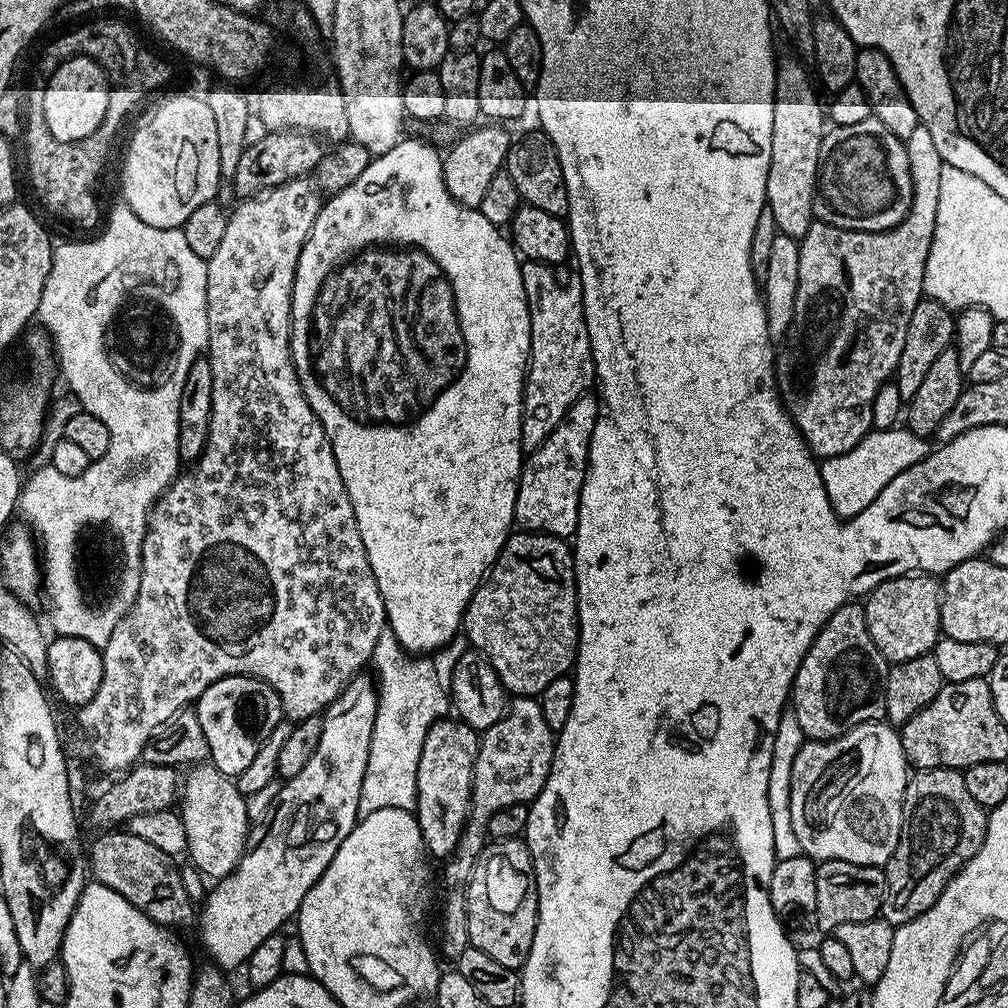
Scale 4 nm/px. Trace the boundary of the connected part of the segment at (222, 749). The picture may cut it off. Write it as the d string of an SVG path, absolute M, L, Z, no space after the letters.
M224 676L200 695L194 707L206 733L212 767L233 778L250 766L258 754L258 746L262 746L262 742L270 738L270 730L285 719L278 694L265 680L255 680L252 676Z

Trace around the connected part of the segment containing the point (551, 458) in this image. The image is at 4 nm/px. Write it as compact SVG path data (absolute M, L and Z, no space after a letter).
M595 395L579 396L566 410L562 422L554 426L554 430L538 446L536 452L527 453L523 461L520 478L516 485L516 515L515 523L528 532L543 532L549 536L572 538L576 534L576 523L580 513L580 491L584 485L584 475L588 469L588 447L594 434L596 419L600 417L600 401Z

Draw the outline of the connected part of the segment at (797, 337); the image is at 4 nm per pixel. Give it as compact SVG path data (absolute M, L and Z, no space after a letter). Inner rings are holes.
M918 126L914 134L906 141L908 145L908 161L912 171L912 204L908 208L906 218L897 228L891 228L889 232L850 232L846 228L835 228L833 224L812 222L807 225L804 237L799 237L800 253L798 254L798 278L796 279L796 293L794 294L794 306L790 313L792 321L788 324L788 337L784 340L784 349L777 351L774 356L774 384L778 389L778 395L792 421L796 425L796 431L804 438L804 443L817 458L837 456L846 450L850 450L859 440L873 431L872 403L881 388L893 379L898 358L902 358L902 346L906 346L906 330L910 326L910 314L914 314L914 306L922 298L924 290L924 271L926 270L926 258L934 238L934 226L938 218L938 195L941 185L941 174L944 163L938 150L934 146L934 138L930 138L930 130Z

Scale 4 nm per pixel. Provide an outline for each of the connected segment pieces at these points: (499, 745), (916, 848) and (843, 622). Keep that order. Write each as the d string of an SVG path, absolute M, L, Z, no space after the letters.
M536 698L513 699L510 710L505 711L504 717L482 733L472 775L470 815L464 826L464 833L460 835L460 845L447 861L450 883L467 885L477 858L485 851L490 818L498 814L498 810L524 806L535 800L550 774L554 753L554 733L550 726L546 726L546 718L542 718L540 701Z
M926 768L913 771L904 791L902 818L904 825L900 831L898 846L886 865L888 889L884 895L882 909L883 919L889 920L894 926L918 918L918 914L930 910L930 906L938 902L942 890L946 890L949 882L963 870L964 864L970 862L974 854L978 854L988 829L988 812L978 802L974 802L974 797L966 790L963 771L955 768Z
M849 602L836 611L824 624L823 630L816 635L804 661L796 672L792 683L790 711L798 718L798 726L802 726L808 740L833 740L846 734L851 728L869 722L880 722L886 717L886 697L882 676L876 673L876 664L872 661L874 649L868 636L867 620L864 609L859 603Z

